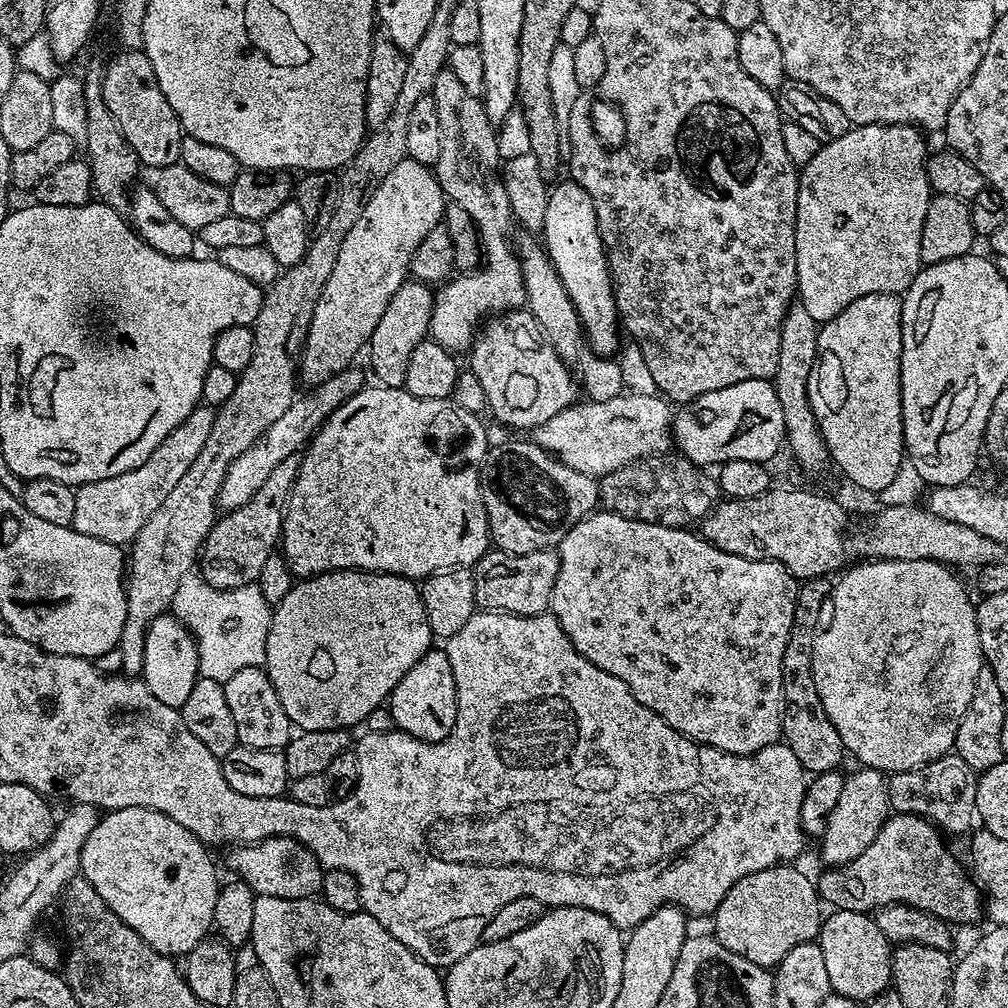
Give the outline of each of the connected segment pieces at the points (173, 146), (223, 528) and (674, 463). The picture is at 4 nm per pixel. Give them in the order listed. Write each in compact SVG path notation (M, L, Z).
M120 50L105 66L104 77L99 77L98 83L106 110L114 114L118 130L122 130L145 169L159 170L179 161L182 129L174 110L170 110L170 102L166 102L166 94L162 94L162 86L158 86L158 78L154 78L154 66L150 66L150 58L143 50Z
M299 455L282 458L274 474L270 474L270 478L262 482L258 494L254 494L254 498L250 498L246 506L225 511L213 524L198 557L199 571L207 584L218 590L230 590L257 583L266 560L277 551L281 543L284 511L294 482L300 477L300 462Z
M682 454L649 456L647 460L635 460L610 474L599 477L600 504L607 511L617 512L631 520L645 520L651 524L668 522L676 507L688 520L702 520L722 499L720 481L715 475L707 476L705 469Z

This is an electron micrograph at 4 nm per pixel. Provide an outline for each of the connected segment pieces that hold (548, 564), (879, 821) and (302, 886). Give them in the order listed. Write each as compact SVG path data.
M489 550L474 566L477 605L490 612L513 612L519 616L539 616L547 613L552 603L554 582L558 578L559 569L560 554L556 550L531 552L521 556L499 550Z
M857 767L857 772L848 772L844 778L842 795L838 797L838 806L834 806L833 813L826 822L826 830L819 837L820 856L825 860L825 865L839 866L854 862L887 822L890 815L888 802L888 781L885 773L876 768Z
M271 836L259 840L257 844L236 846L228 856L228 868L245 884L252 887L257 896L273 896L274 898L290 898L291 900L306 900L315 897L322 886L325 869L321 868L318 858L304 844L300 844L293 836Z

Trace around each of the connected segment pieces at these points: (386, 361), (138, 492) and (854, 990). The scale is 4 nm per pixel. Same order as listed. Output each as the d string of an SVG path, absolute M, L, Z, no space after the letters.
M409 278L396 293L378 318L374 334L366 345L366 356L372 359L372 372L376 375L375 383L386 388L403 388L406 382L406 366L410 366L410 354L423 340L429 339L432 327L432 311L436 305L433 289L423 280Z
M197 406L156 447L154 454L150 454L150 458L142 462L142 466L126 470L126 474L114 474L114 478L102 478L102 482L79 485L76 488L71 527L75 528L78 534L86 534L102 542L110 542L117 546L131 545L138 530L146 526L150 514L154 514L154 510L158 510L158 506L166 502L170 490L178 486L182 474L186 474L186 470L194 466L194 458L202 454L202 446L206 446L206 438L210 438L210 426L214 426L215 417L213 409Z
M832 910L823 917L818 943L822 950L822 959L826 961L826 974L830 974L832 992L857 1002L873 1000L885 991L892 982L893 945L878 930L875 919L867 912L851 912L850 910Z

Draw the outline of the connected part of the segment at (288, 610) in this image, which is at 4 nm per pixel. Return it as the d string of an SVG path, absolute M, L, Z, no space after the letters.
M322 572L293 583L289 593L275 605L264 664L278 698L282 698L282 710L299 731L352 730L355 724L363 725L370 712L387 701L394 686L402 682L402 674L433 644L420 590L413 581L389 572Z

